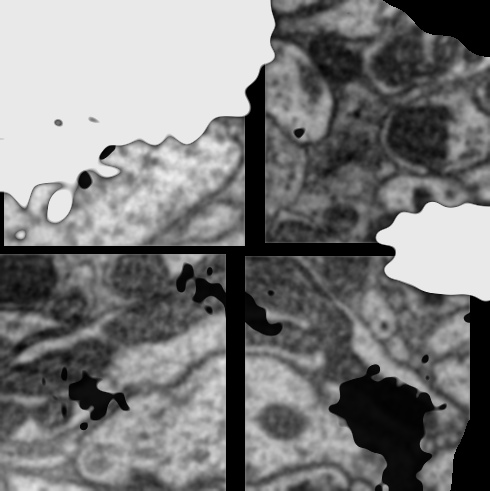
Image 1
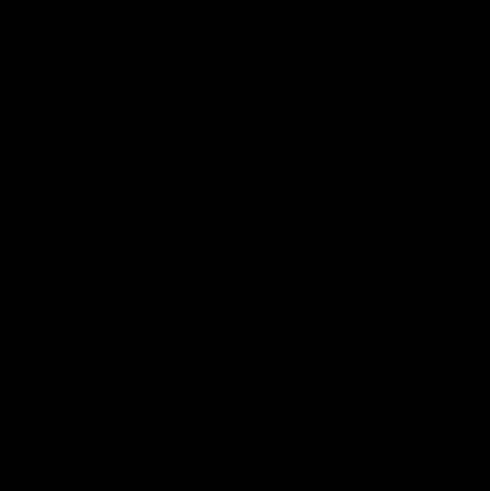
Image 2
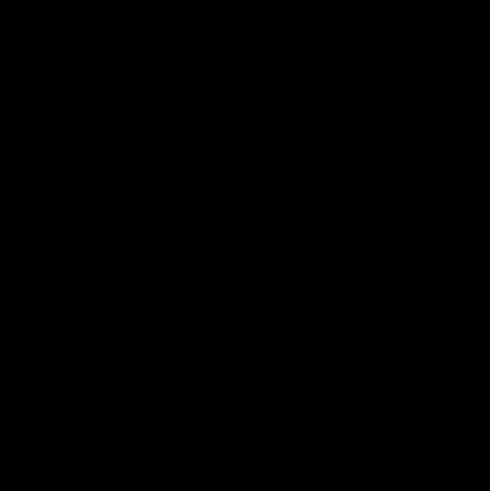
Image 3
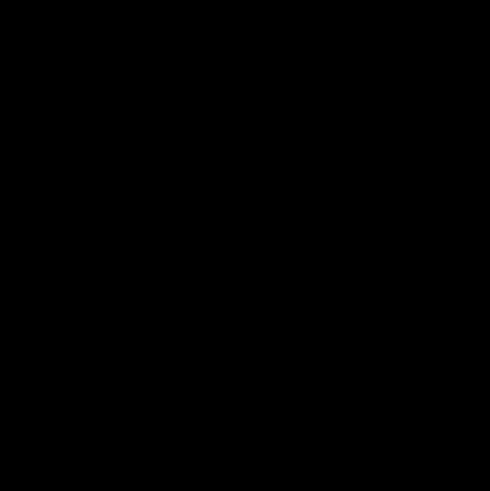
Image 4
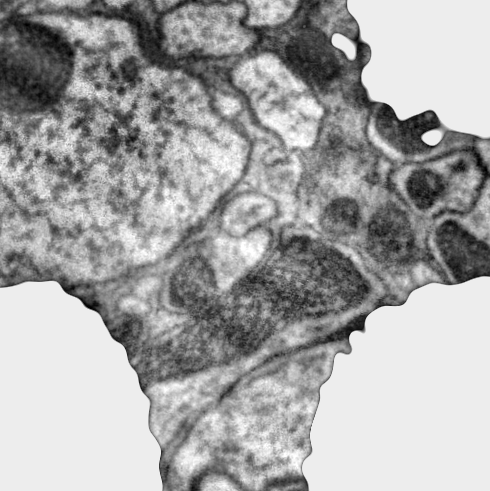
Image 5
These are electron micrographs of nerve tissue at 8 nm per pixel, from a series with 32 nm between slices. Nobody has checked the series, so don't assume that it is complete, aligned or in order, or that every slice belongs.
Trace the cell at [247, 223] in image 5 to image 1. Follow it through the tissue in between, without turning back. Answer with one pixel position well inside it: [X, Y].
[205, 224]

